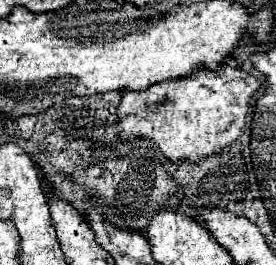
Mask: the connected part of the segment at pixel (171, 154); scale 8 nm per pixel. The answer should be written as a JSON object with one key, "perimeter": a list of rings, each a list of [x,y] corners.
{"perimeter":[[[226,63],[220,65],[216,71],[200,67],[182,79],[160,81],[144,91],[136,91],[136,93],[126,91],[118,105],[118,127],[124,135],[124,141],[134,141],[140,137],[154,139],[158,143],[160,151],[170,161],[196,161],[196,159],[208,157],[208,155],[232,145],[240,137],[240,133],[244,129],[244,119],[248,113],[248,101],[258,91],[258,87],[260,87],[260,81],[256,77],[244,73],[238,67],[230,67]]]}

